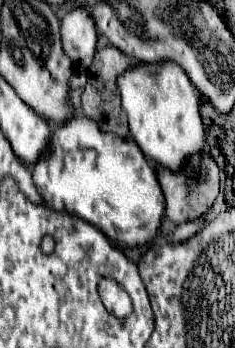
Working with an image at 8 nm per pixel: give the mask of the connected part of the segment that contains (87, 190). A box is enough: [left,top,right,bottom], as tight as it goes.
[33,117,165,247]

